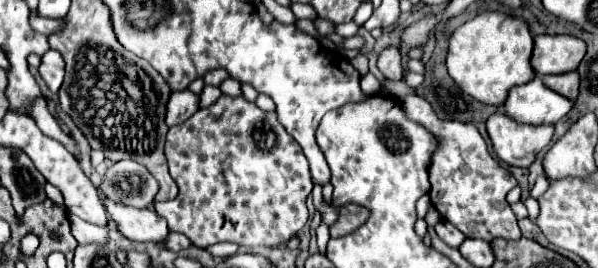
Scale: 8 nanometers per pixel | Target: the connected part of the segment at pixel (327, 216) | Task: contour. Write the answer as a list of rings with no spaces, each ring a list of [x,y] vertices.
[[[316,186],[316,188],[312,190],[312,198],[314,198],[314,208],[316,208],[316,210],[320,212],[320,216],[322,216],[322,222],[324,222],[326,226],[332,226],[334,220],[338,218],[338,210],[324,202],[324,198],[322,198],[322,188],[320,188],[320,186]]]

